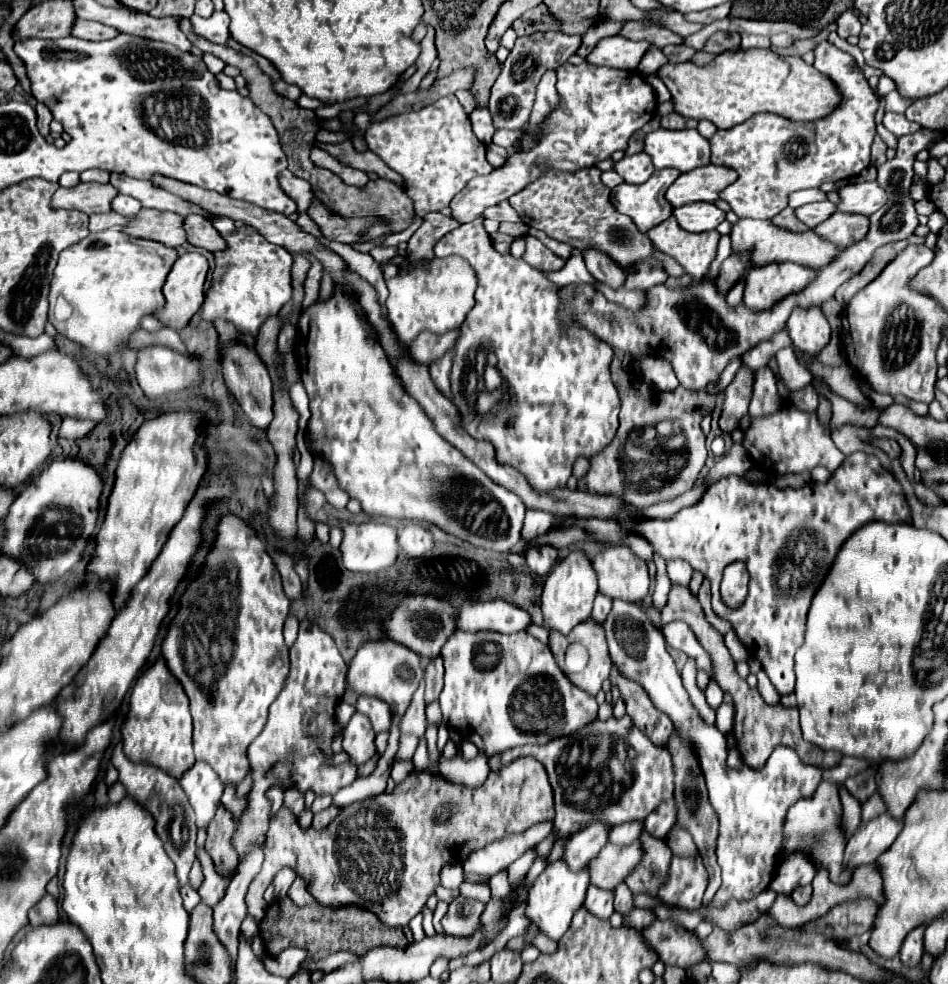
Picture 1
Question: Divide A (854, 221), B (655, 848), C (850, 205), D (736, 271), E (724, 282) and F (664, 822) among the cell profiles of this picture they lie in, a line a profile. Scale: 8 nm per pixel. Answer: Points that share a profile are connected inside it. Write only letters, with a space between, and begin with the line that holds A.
A
B
C
D E
F

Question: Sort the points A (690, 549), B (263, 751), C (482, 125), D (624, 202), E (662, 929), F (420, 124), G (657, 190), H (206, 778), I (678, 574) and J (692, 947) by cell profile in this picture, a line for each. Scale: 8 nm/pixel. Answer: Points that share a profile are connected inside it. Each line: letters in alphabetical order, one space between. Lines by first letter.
A
B
C
D G
E J
F
H
I

